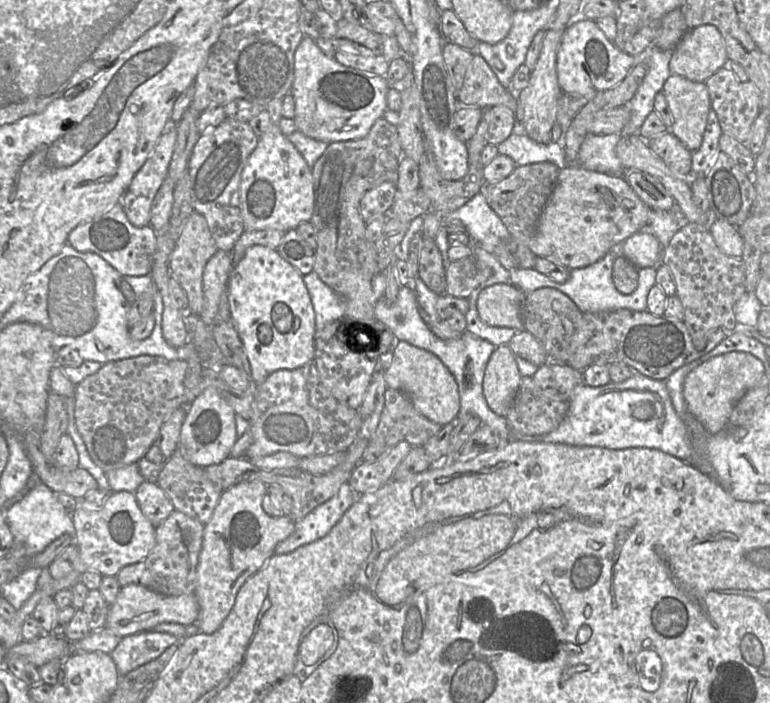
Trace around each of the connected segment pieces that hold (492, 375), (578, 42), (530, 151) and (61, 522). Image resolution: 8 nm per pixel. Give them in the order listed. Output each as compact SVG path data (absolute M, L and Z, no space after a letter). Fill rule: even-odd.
M507 345L495 348L485 370L483 394L489 408L505 417L522 383L516 356Z
M576 20L565 28L557 51L558 83L564 93L590 100L597 93L620 83L639 62L645 64L645 55L632 56L619 50L606 38L595 21Z
M518 123L513 133L496 146L499 154L511 157L519 166L546 161L555 163L561 169L571 165L558 141L538 143L531 139Z
M31 475L21 498L5 508L6 522L14 537L14 544L24 545L29 554L42 552L64 534L74 539L76 530L71 514L59 502L57 493L41 482L32 483Z

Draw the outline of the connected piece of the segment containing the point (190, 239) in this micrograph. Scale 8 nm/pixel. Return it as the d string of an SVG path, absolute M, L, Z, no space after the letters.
M193 212L184 223L179 239L168 260L170 277L185 291L193 314L199 314L203 307L203 272L209 259L218 251L208 223L203 215Z

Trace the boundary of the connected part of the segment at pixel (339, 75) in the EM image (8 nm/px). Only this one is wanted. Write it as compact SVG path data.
M304 36L294 54L294 81L291 95L295 100L294 121L306 136L326 143L365 137L374 123L387 111L388 84L383 76L370 74L340 64L323 52L315 39Z

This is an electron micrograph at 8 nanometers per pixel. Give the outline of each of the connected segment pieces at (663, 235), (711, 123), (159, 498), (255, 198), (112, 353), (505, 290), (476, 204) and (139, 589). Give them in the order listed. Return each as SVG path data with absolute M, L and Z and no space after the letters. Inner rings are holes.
M678 206L667 212L650 209L645 230L658 240L663 249L668 246L675 233L687 223L686 218Z
M710 108L701 146L696 151L691 151L692 177L703 177L715 165L720 155L719 139L722 134L717 114Z
M145 480L134 495L142 513L155 528L175 510L171 500L155 482Z
M282 98L273 99L266 105L272 126L267 132L259 136L258 144L249 156L241 174L240 208L244 229L247 231L275 229L286 232L296 229L302 222L310 222L313 214L314 184L312 170L301 153L278 127L278 122L282 117L282 107Z
M66 244L24 281L4 320L8 324L28 322L40 326L54 351L70 347L77 351L84 361L106 364L142 355L160 356L169 360L178 359L177 350L169 348L163 335L163 304L155 287L156 325L147 338L140 340L131 338L127 320L131 302L120 290L122 280L123 275L101 256L80 252Z
M493 284L481 289L476 297L479 317L489 326L523 329L521 303L524 293L513 284Z
M480 193L449 213L445 218L445 223L448 237L451 224L462 223L474 245L479 245L491 254L499 244L507 241L509 236L501 218Z
M128 584L120 588L115 601L110 604L105 626L124 637L148 631L163 622L175 622L188 626L197 620L198 615L199 604L195 594L166 596L140 584Z

